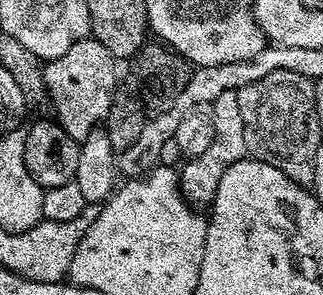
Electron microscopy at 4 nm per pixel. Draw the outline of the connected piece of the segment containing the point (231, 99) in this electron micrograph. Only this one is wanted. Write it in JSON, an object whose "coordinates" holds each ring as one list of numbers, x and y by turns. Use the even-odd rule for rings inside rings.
{"coordinates":[[233,90,224,92,215,100,211,107,212,124,214,125,214,135,212,142,200,156,186,158,181,163,178,175,178,185,183,198,195,208,205,207,213,203,216,196,216,188,220,184,220,176,232,168,241,158,247,157,246,145,244,144,244,119,240,116,240,100]]}

